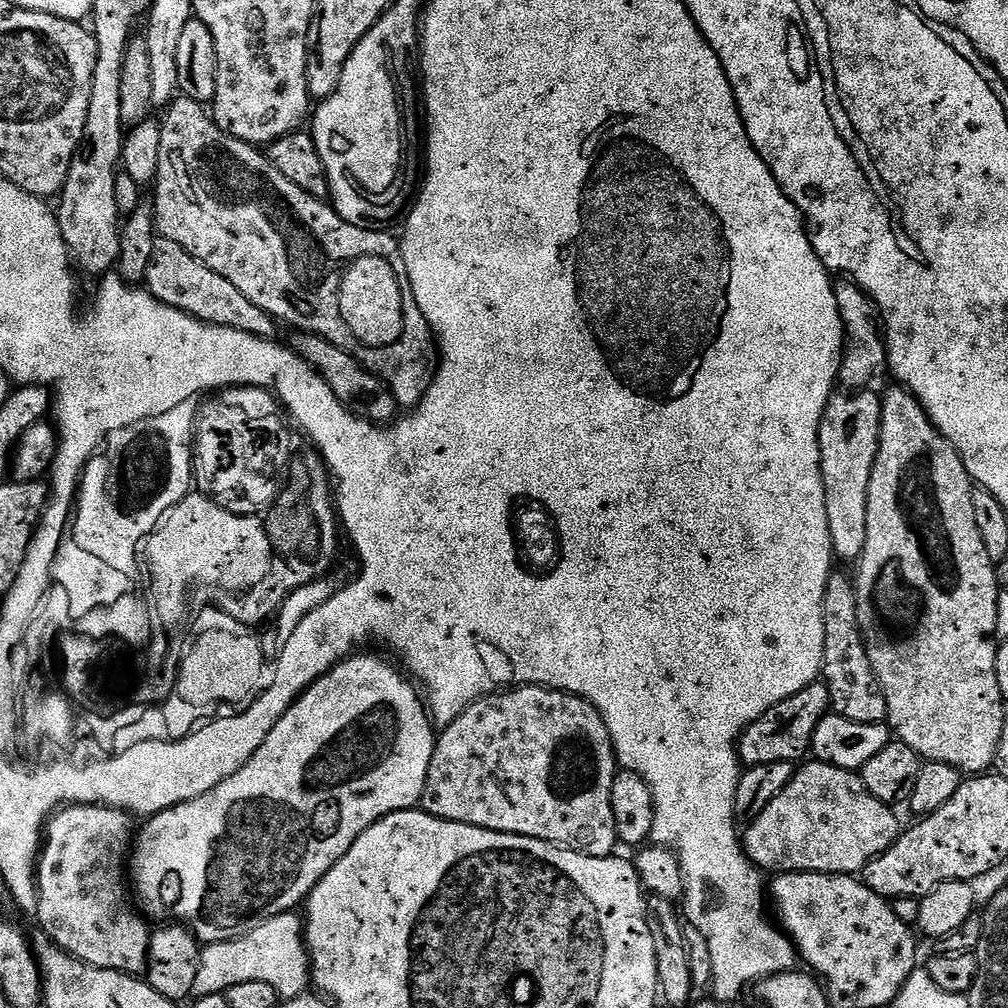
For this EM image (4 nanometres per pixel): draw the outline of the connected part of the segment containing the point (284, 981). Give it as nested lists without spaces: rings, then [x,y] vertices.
[[[295,911],[283,912],[269,920],[263,920],[254,930],[236,940],[227,940],[217,944],[209,944],[201,951],[198,979],[194,982],[197,990],[224,992],[238,982],[270,982],[274,986],[277,997],[292,1000],[296,996],[305,995],[310,988],[310,961],[306,943],[306,924],[296,917]]]

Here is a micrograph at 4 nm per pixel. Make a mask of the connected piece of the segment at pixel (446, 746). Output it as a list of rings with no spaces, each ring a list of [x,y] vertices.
[[[517,686],[499,694],[484,696],[474,703],[454,722],[443,725],[436,737],[436,749],[430,758],[430,770],[426,774],[426,786],[420,799],[419,807],[437,816],[440,820],[449,820],[459,824],[478,826],[486,830],[494,830],[508,838],[527,838],[532,842],[558,844],[569,853],[581,852],[587,856],[611,857],[618,848],[616,827],[614,826],[614,810],[610,806],[610,789],[614,786],[614,778],[618,771],[616,751],[610,738],[610,730],[606,730],[606,722],[602,714],[588,700],[581,696],[572,696],[569,692],[559,692],[557,688],[542,688],[539,686]]]

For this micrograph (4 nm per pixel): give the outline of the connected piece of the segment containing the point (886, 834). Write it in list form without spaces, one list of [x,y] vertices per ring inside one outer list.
[[[812,758],[793,771],[782,794],[749,823],[752,825],[745,832],[743,829],[744,852],[757,868],[769,868],[772,874],[860,874],[871,860],[881,856],[900,837],[902,825],[892,811],[866,790],[857,773]]]

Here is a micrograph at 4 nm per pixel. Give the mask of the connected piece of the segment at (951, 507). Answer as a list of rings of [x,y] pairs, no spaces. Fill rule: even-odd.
[[[895,386],[882,396],[882,414],[880,415],[880,445],[874,462],[874,470],[870,474],[870,490],[866,502],[866,546],[862,550],[860,559],[855,565],[854,583],[856,585],[856,605],[858,606],[858,622],[868,645],[868,657],[872,663],[874,674],[882,686],[882,694],[886,698],[888,719],[886,721],[892,729],[895,739],[901,744],[910,746],[925,761],[933,760],[957,768],[961,774],[984,774],[995,765],[998,738],[1002,738],[1002,714],[1006,711],[1006,697],[998,688],[997,671],[995,670],[998,641],[996,627],[998,626],[998,598],[1002,591],[996,577],[997,561],[990,558],[986,545],[982,543],[982,533],[974,523],[974,498],[972,490],[974,481],[966,470],[964,459],[949,440],[932,424],[932,419],[926,414],[920,400],[913,392],[903,386]],[[896,567],[900,576],[892,576],[885,584],[880,584],[887,574],[888,568]],[[876,592],[880,596],[908,596],[916,592],[920,599],[920,609],[912,612],[908,604],[892,604],[888,608],[888,620],[892,624],[905,624],[904,629],[892,629],[883,624],[876,613]]]

